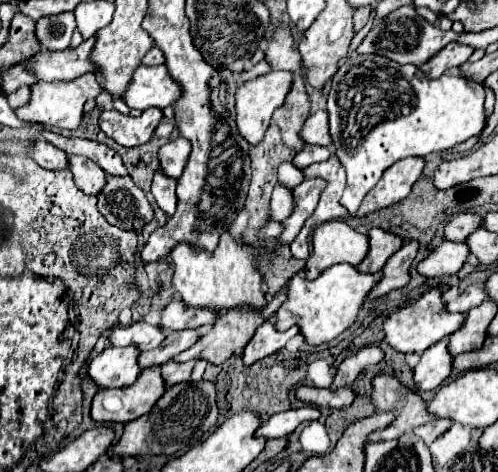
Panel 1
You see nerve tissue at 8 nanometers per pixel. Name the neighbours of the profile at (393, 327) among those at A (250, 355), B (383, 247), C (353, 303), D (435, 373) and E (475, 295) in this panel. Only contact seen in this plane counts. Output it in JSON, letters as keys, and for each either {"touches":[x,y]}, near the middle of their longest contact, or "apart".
{"A":"apart","B":"apart","C":"apart","D":{"touches":[433,343]},"E":{"touches":[452,313]}}

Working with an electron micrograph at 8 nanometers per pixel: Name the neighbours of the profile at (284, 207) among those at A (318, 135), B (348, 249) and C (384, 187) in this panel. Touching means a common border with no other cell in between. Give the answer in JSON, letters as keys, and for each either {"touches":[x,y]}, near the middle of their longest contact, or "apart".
{"A":"apart","B":"apart","C":"apart"}

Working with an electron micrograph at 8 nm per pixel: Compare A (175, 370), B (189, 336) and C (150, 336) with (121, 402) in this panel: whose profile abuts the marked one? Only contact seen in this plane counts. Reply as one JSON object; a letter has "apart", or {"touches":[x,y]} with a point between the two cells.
{"A":{"touches":[163,376]},"B":{"touches":[151,365]},"C":"apart"}

